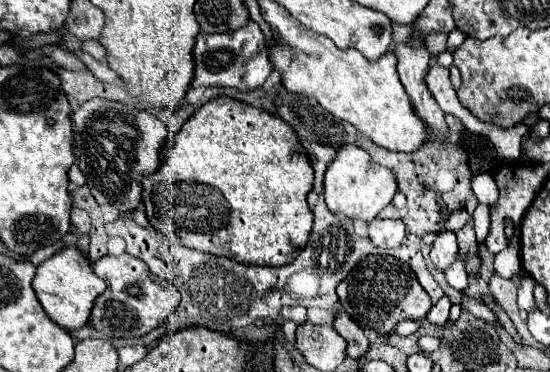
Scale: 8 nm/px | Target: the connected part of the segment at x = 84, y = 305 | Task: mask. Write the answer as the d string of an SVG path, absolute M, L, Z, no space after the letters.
M67 245L53 257L39 263L33 279L33 289L49 319L69 333L89 323L93 303L105 291L105 287L107 285L93 273L91 263L81 255L81 251L75 245Z

